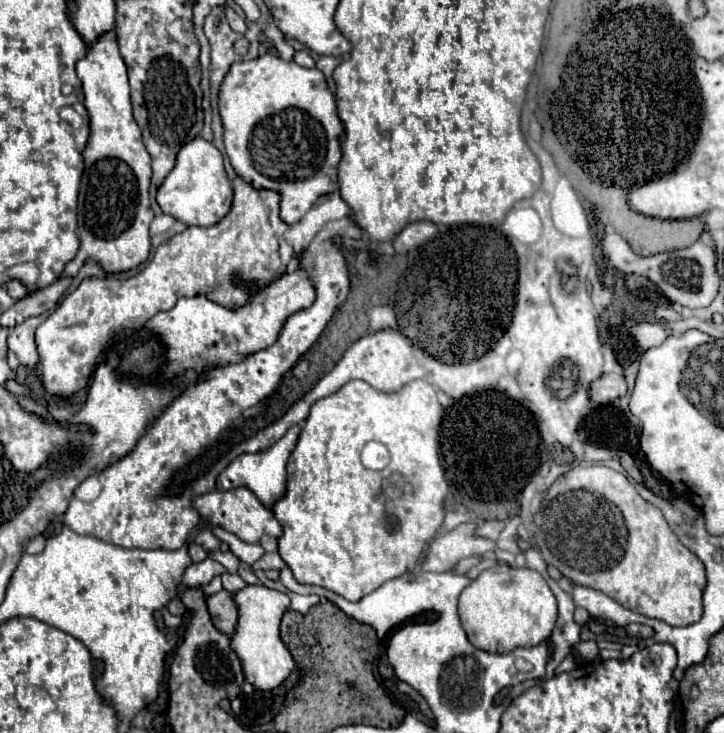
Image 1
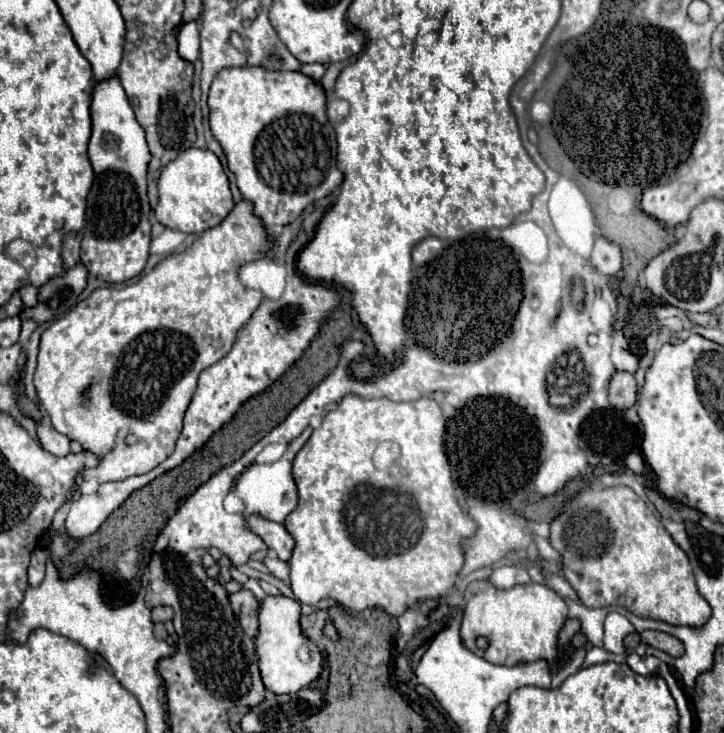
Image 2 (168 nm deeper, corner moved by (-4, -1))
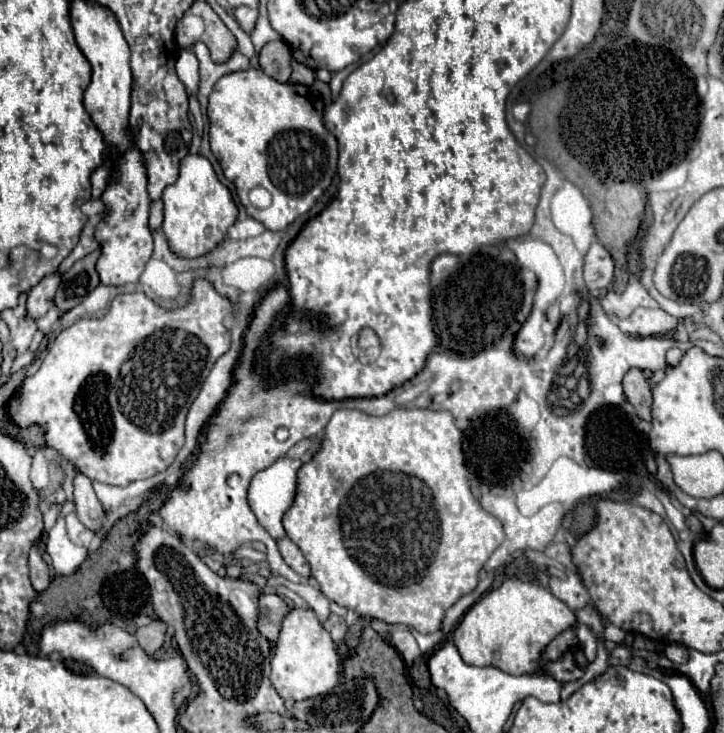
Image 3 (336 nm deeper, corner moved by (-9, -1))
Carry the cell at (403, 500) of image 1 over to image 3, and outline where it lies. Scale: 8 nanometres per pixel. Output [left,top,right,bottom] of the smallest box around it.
[283,407,503,633]

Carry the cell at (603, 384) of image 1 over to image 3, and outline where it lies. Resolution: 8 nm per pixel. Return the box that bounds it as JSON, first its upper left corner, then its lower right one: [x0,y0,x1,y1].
[623,369,651,421]

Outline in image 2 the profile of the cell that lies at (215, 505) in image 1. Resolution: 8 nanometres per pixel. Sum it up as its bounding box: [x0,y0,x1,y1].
[248,515,294,561]

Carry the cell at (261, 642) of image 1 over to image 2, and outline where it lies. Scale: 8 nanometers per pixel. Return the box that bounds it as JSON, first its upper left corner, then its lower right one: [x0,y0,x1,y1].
[256,597,322,693]

